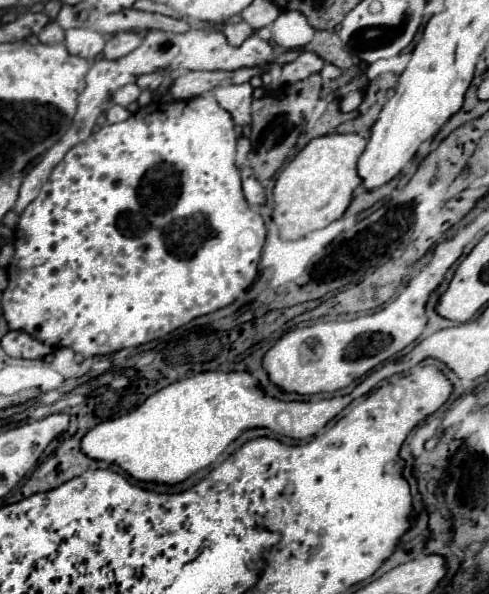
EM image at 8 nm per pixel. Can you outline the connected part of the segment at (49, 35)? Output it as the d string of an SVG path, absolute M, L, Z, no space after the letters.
M50 21L50 23L40 31L38 39L40 39L42 43L48 43L48 45L52 45L52 43L62 43L62 41L64 41L64 29L62 29L56 21Z

